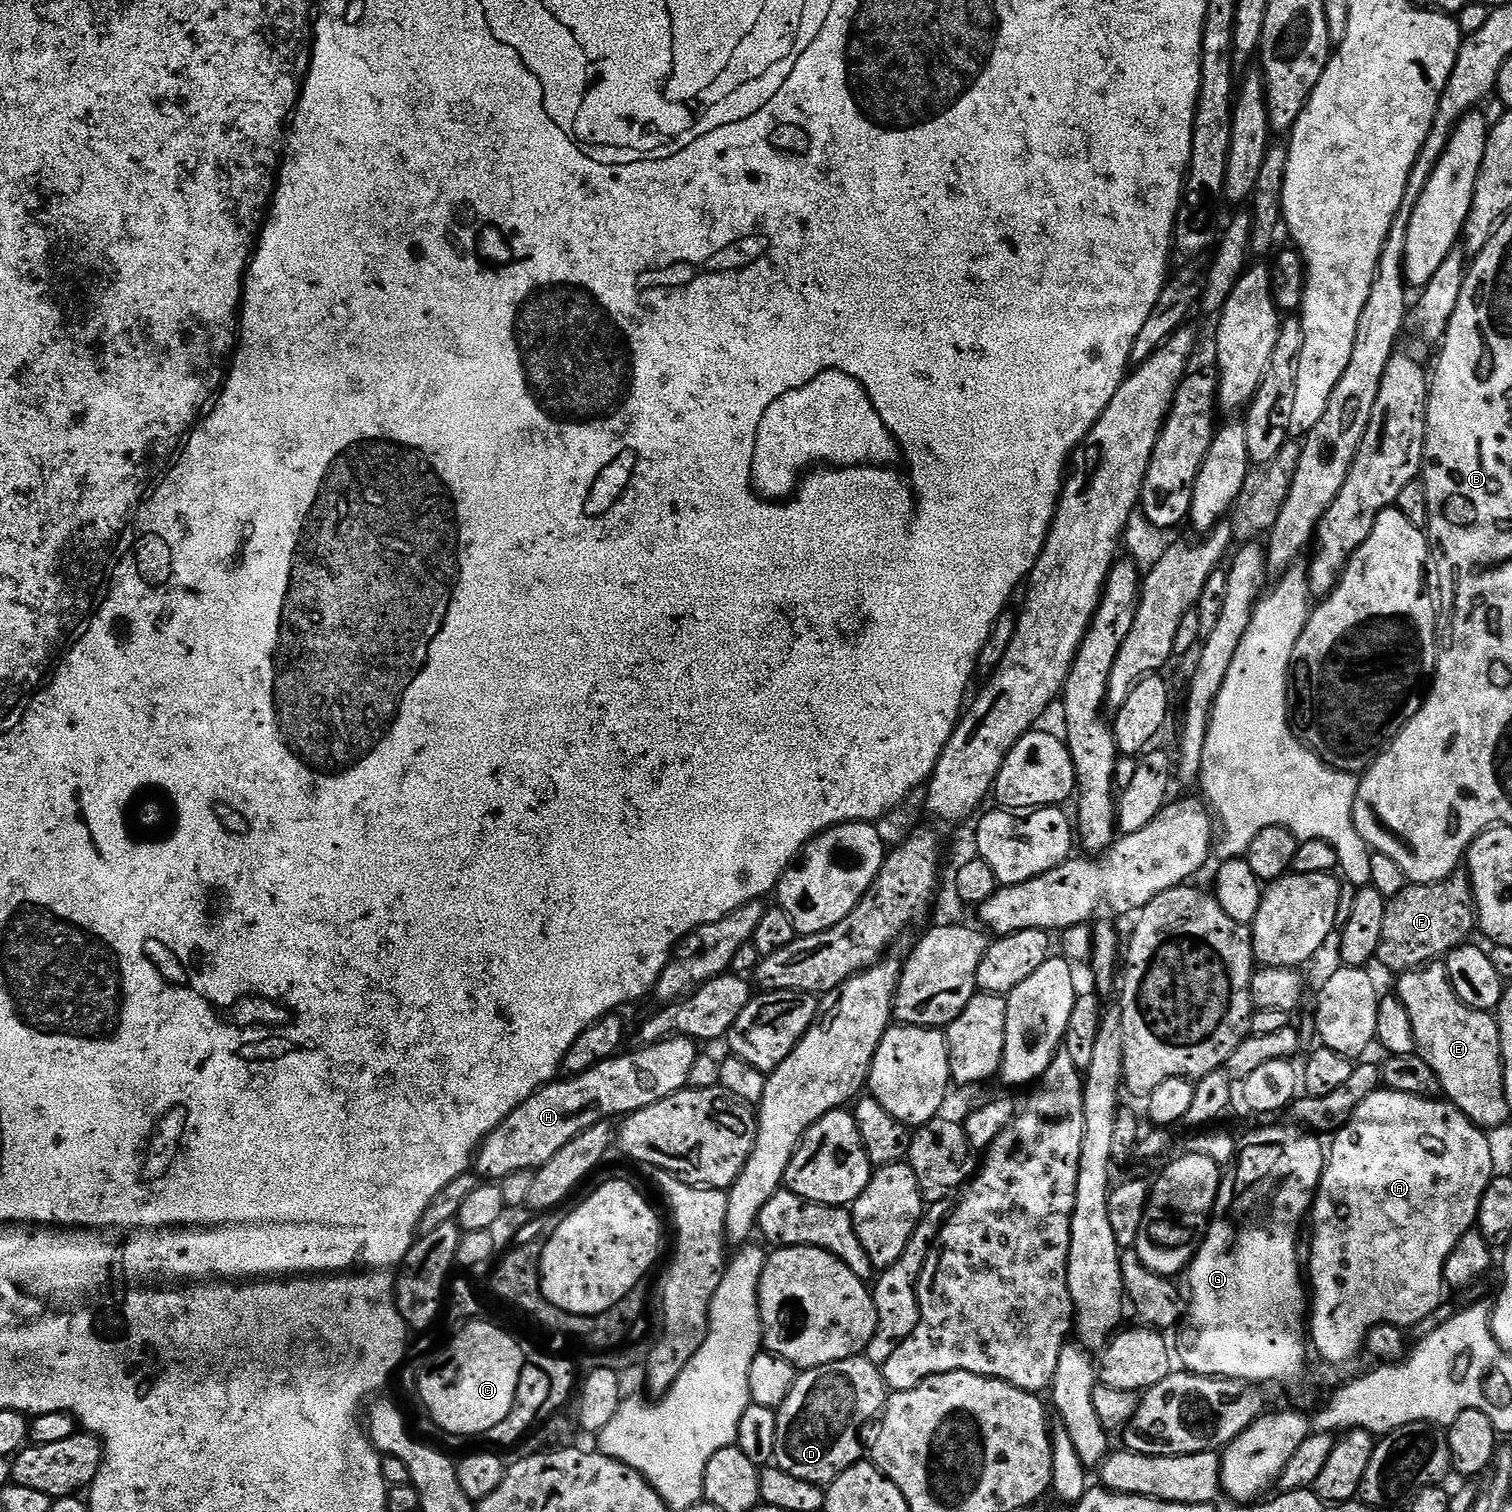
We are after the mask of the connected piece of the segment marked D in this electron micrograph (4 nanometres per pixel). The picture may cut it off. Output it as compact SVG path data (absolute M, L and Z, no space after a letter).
M864 1354L851 1356L842 1362L830 1362L826 1366L803 1369L797 1375L790 1394L786 1394L786 1402L775 1409L775 1467L786 1470L786 1474L794 1474L794 1478L802 1478L802 1482L821 1486L833 1484L850 1466L861 1463L860 1431L864 1424L872 1419L873 1423L883 1413L889 1395L890 1389L884 1382L883 1371L871 1364Z

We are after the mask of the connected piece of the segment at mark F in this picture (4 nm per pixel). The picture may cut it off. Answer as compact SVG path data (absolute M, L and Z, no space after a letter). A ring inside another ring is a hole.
M1457 870L1445 880L1433 884L1409 883L1405 888L1386 903L1386 918L1382 918L1382 942L1378 942L1376 960L1393 974L1412 972L1447 957L1449 952L1459 948L1469 939L1468 936L1477 927L1478 921L1472 902L1472 882L1464 870Z

